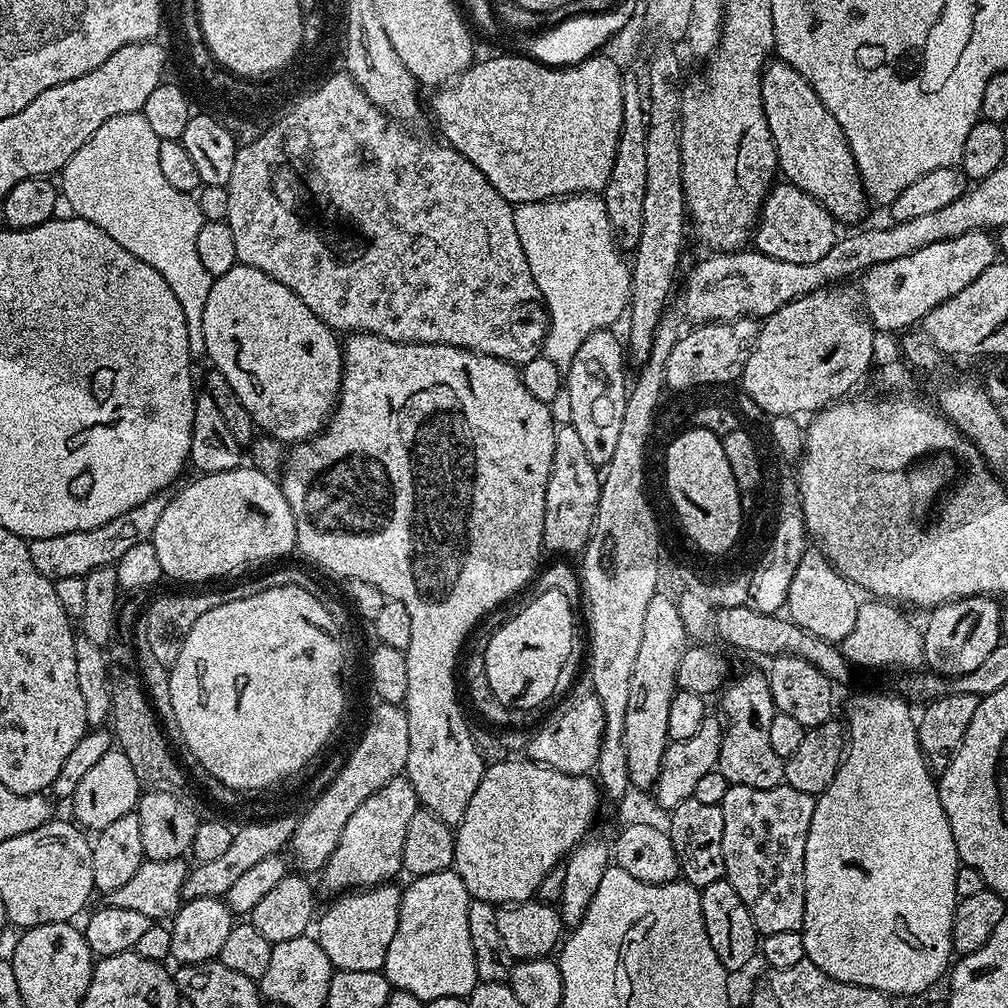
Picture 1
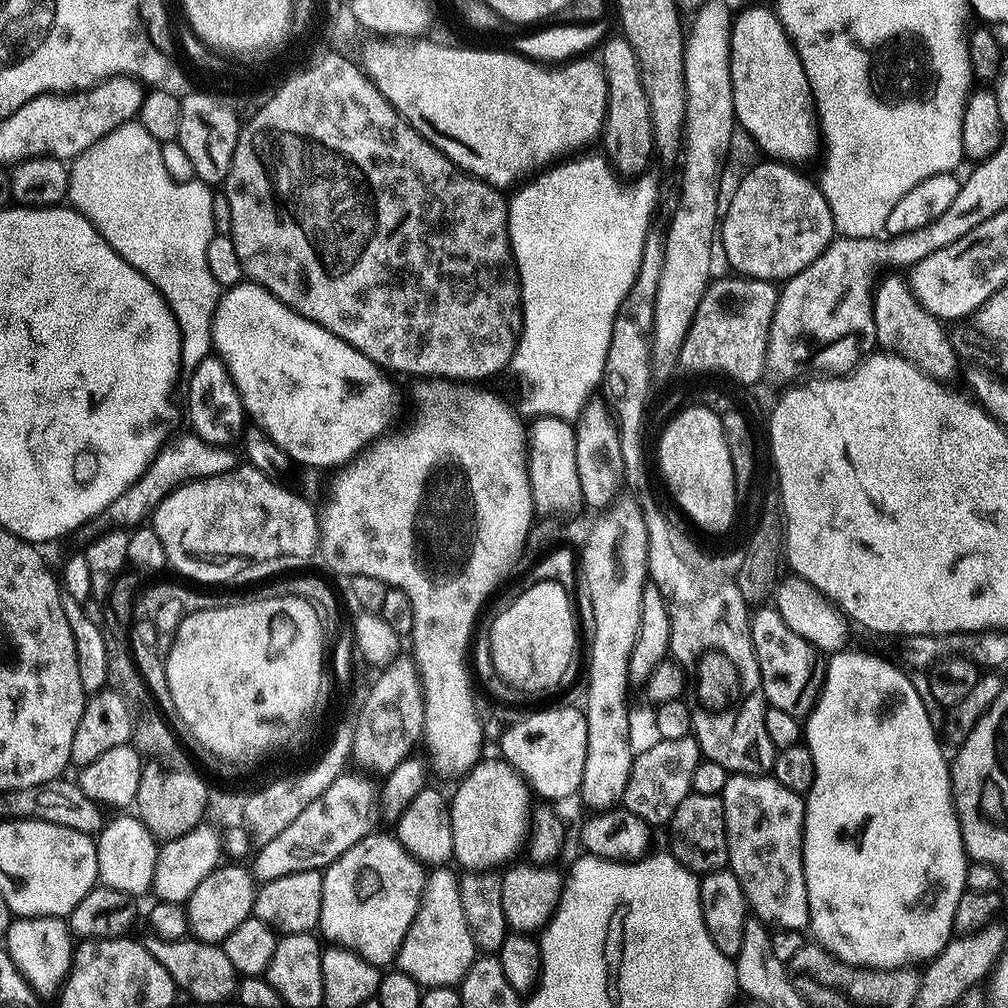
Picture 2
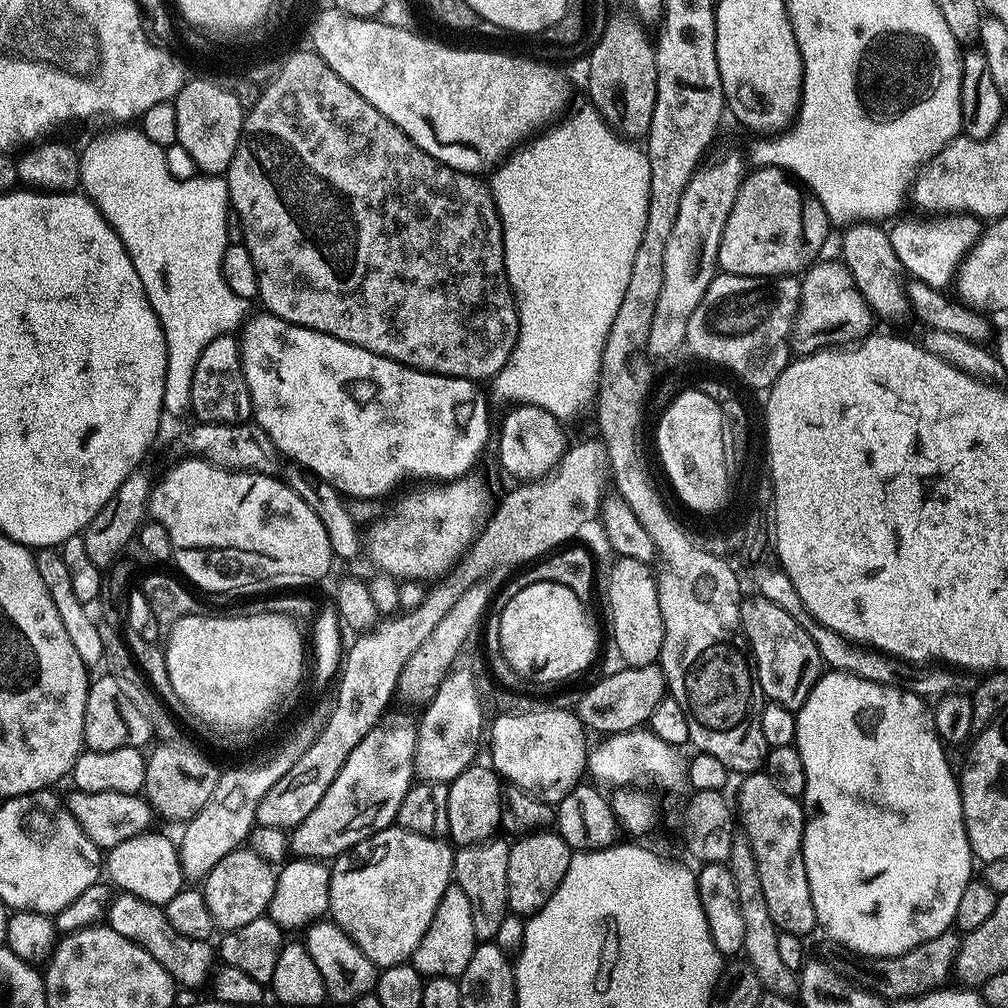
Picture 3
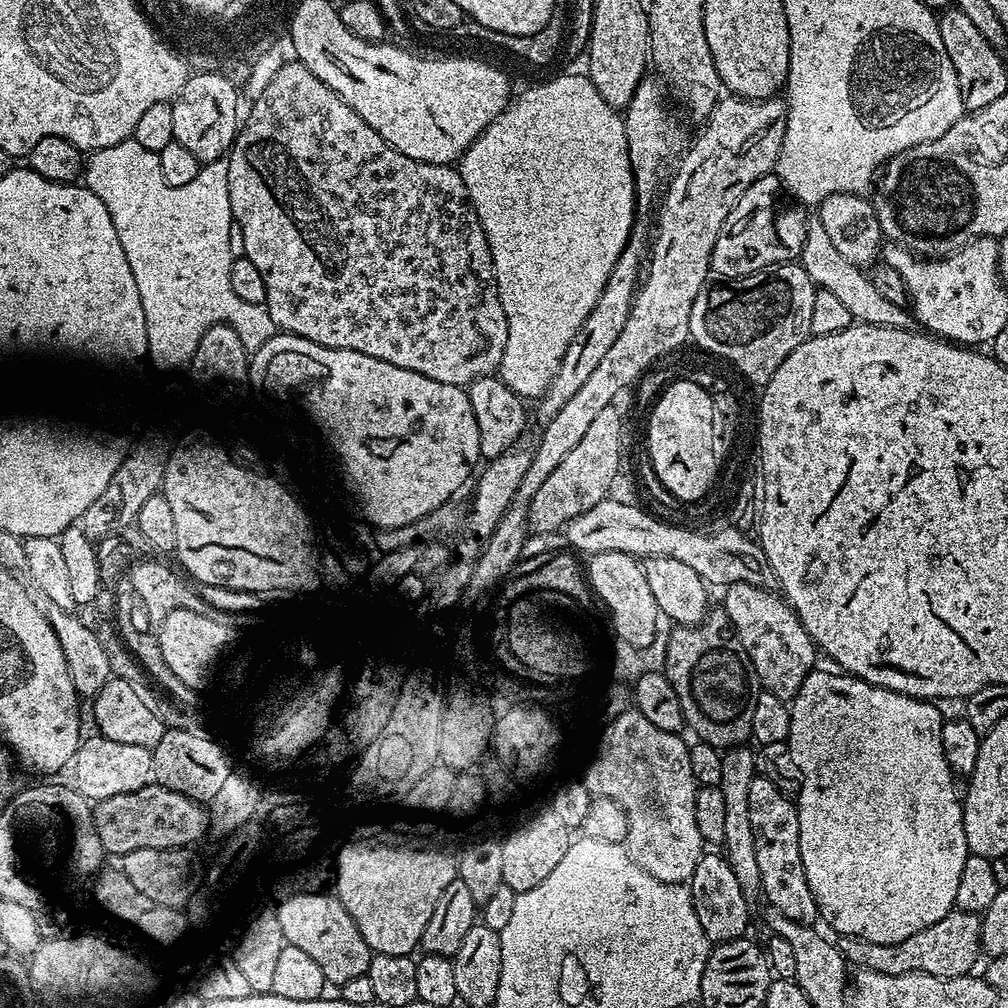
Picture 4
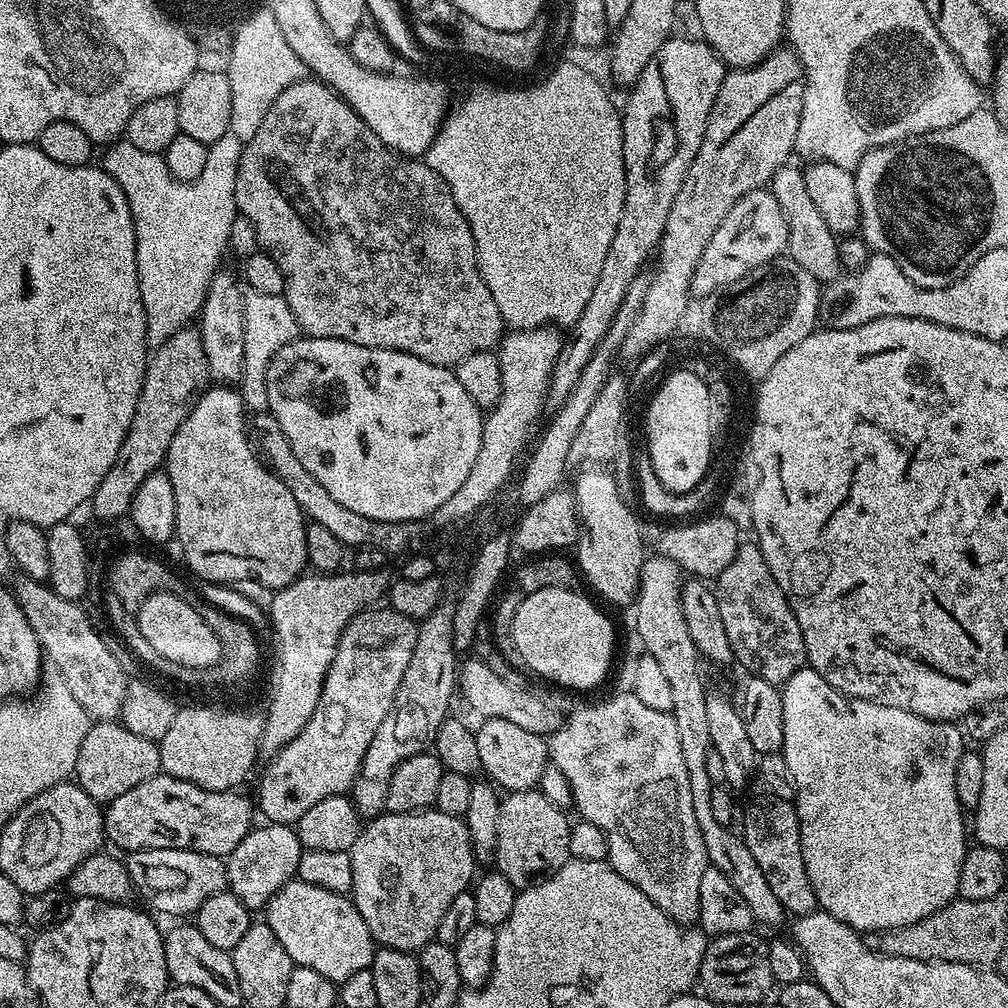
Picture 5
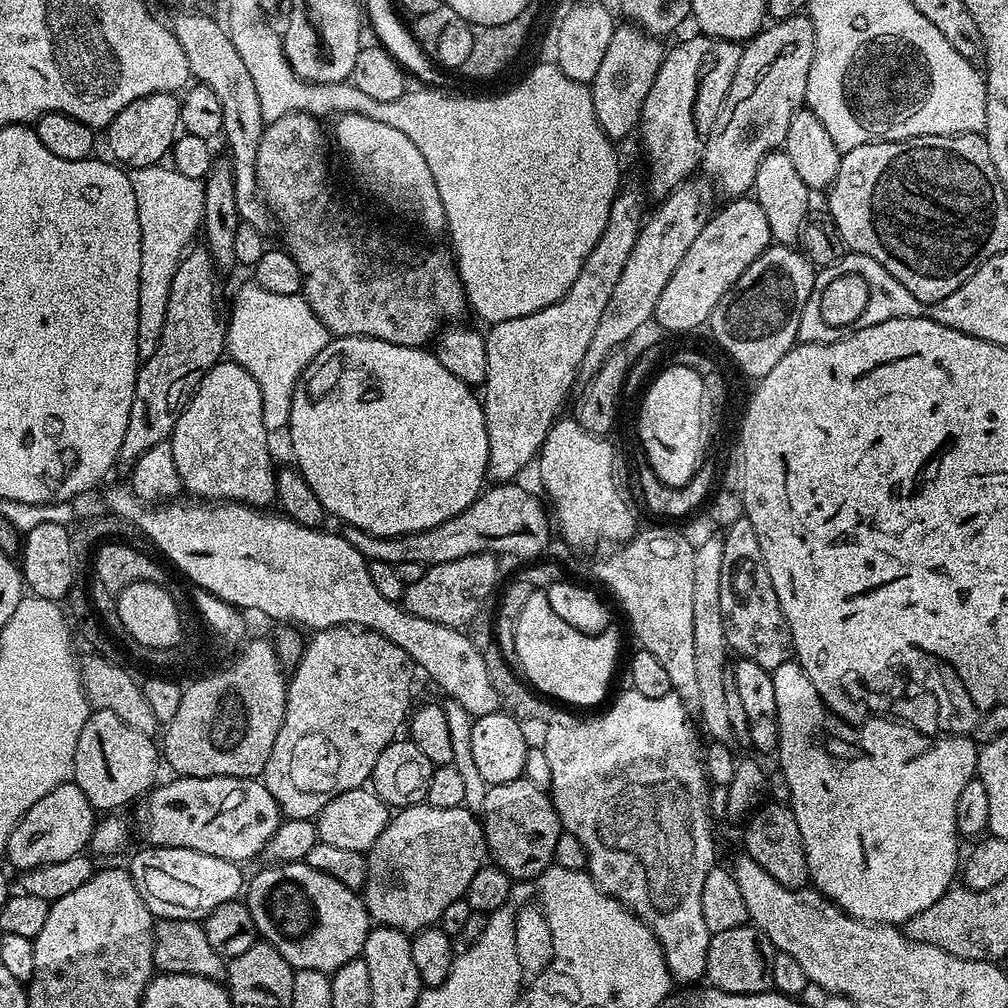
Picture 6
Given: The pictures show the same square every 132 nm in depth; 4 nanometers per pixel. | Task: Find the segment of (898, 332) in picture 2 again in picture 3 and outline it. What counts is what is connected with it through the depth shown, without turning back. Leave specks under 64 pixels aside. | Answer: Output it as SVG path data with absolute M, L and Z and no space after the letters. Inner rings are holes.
M875 223L855 224L843 229L844 256L842 262L847 265L856 283L856 289L868 303L869 308L877 317L884 320L900 320L904 315L909 315L910 303L905 277L900 277L904 272L904 264L896 253L893 237L883 227Z

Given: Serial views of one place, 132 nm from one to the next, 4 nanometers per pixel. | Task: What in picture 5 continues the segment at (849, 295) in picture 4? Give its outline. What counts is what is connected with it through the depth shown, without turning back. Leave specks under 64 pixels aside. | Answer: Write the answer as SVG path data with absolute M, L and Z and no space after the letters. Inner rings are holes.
M792 167L779 168L770 181L770 190L774 198L778 198L778 206L782 206L782 214L788 227L786 254L794 262L798 262L798 266L802 266L802 270L806 270L806 274L810 274L815 280L835 280L842 272L838 237L830 230L830 226L826 226L826 218L822 218L818 206L814 206L814 198L810 198L810 193L806 191L803 171L799 167Z

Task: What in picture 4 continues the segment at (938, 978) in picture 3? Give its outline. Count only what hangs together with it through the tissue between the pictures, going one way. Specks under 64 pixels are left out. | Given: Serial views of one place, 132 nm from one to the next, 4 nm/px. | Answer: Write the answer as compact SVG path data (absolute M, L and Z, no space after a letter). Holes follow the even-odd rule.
M953 910L946 918L938 918L934 926L926 926L926 930L918 930L918 934L910 934L902 942L879 944L863 940L857 936L840 936L838 947L849 965L870 972L881 972L883 976L898 976L911 972L925 972L927 976L938 978L954 978L967 976L973 971L976 959L982 956L980 947L981 917L975 912Z

